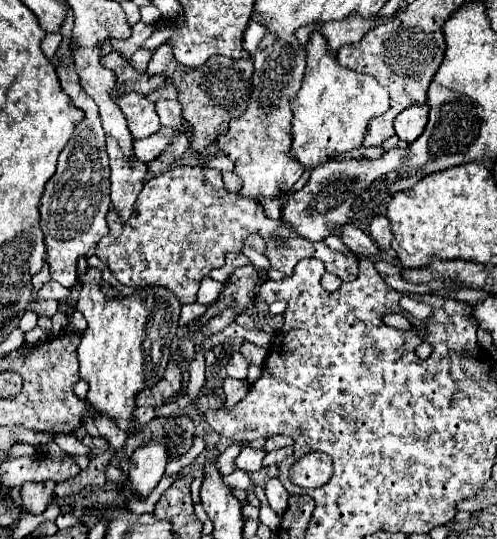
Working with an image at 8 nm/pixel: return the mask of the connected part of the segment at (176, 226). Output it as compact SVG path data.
M183 165L161 175L153 175L145 181L143 193L139 193L135 201L135 213L127 225L119 227L115 213L107 213L111 231L95 245L95 255L111 269L113 277L121 285L161 285L175 293L181 303L195 303L199 283L213 269L225 265L227 253L241 253L243 243L251 233L259 233L263 237L265 257L273 269L279 269L285 275L291 275L293 267L303 257L315 257L341 281L353 281L357 277L359 257L355 253L341 253L327 247L323 241L311 243L299 237L285 221L269 219L263 213L263 207L253 199L225 191L219 179L221 171L209 171L199 165Z

